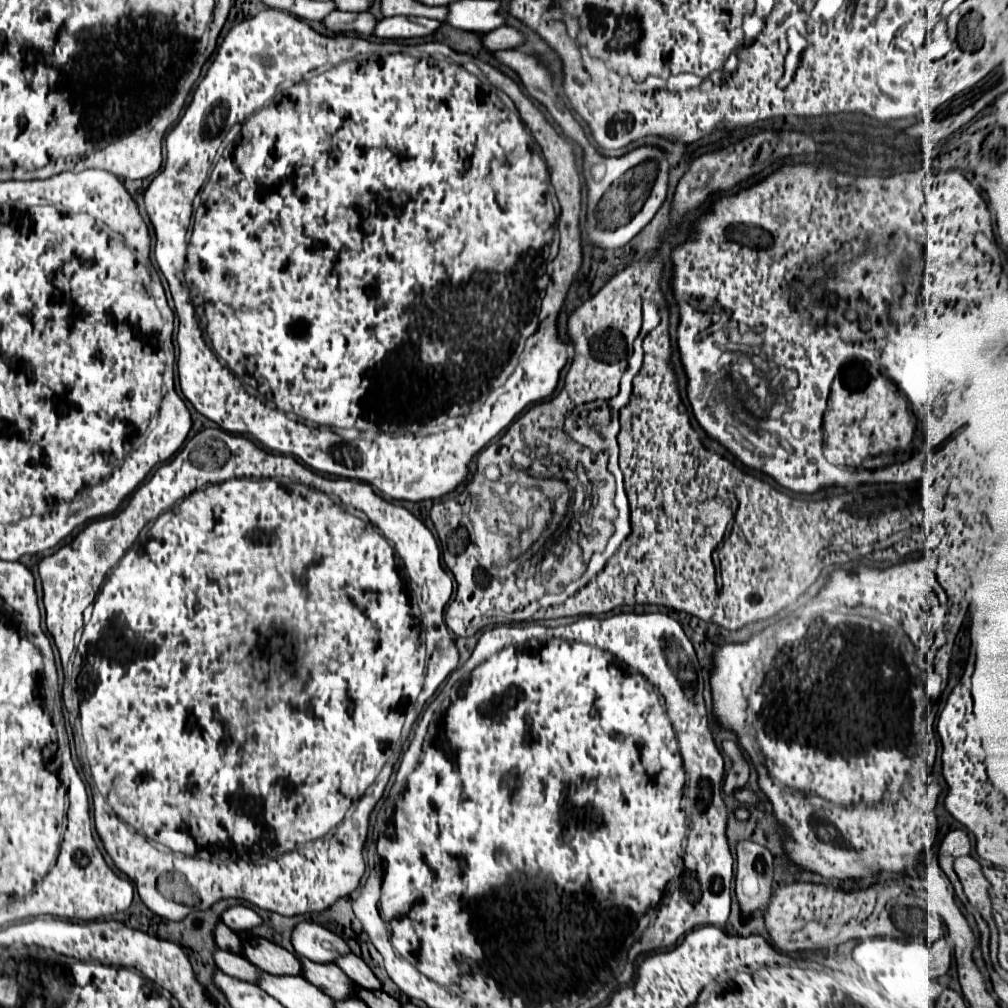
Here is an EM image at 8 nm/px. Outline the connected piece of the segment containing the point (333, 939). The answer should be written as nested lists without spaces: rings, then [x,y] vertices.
[[[298,923],[292,933],[292,945],[296,955],[314,963],[336,963],[338,957],[350,953],[342,937],[316,923]]]

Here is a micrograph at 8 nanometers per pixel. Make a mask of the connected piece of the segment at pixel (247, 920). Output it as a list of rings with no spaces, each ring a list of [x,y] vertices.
[[[234,905],[228,911],[224,911],[222,923],[228,925],[234,933],[242,933],[242,931],[252,931],[258,925],[262,925],[262,919],[254,909],[244,907],[244,905]]]

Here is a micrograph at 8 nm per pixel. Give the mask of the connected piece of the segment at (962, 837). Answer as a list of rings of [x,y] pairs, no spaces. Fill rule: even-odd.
[[[956,829],[956,831],[950,831],[950,833],[944,837],[944,841],[942,841],[940,849],[938,849],[940,867],[942,867],[942,871],[948,875],[948,879],[952,881],[954,891],[956,891],[956,895],[960,897],[960,901],[966,903],[966,905],[968,905],[968,899],[966,899],[966,895],[964,895],[964,891],[962,891],[962,885],[960,885],[960,881],[958,881],[958,877],[956,877],[952,865],[954,865],[954,859],[956,859],[956,857],[968,855],[968,853],[970,853],[970,847],[972,847],[972,845],[970,845],[968,833],[962,831],[962,829]]]

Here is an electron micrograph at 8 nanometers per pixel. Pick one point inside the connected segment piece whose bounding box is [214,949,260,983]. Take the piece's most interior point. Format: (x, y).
(237, 965)

